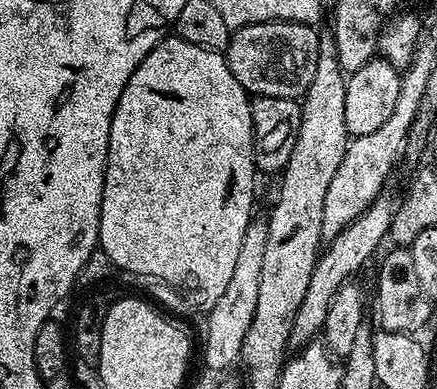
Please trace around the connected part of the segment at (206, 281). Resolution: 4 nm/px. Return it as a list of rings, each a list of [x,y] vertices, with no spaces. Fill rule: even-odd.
[[[169,34],[164,37],[146,58],[130,74],[130,82],[126,82],[126,90],[122,90],[122,98],[118,98],[118,106],[110,122],[110,142],[108,143],[108,161],[104,171],[104,189],[102,190],[102,210],[100,211],[99,251],[108,255],[110,262],[117,269],[129,272],[132,276],[153,276],[152,280],[168,284],[183,294],[190,304],[206,314],[222,298],[227,284],[234,274],[234,265],[238,263],[238,250],[242,250],[242,238],[246,235],[246,226],[254,219],[252,199],[256,196],[256,179],[258,173],[252,157],[252,101],[250,94],[230,74],[227,59],[221,53],[211,52],[202,46],[194,46],[182,37]]]

